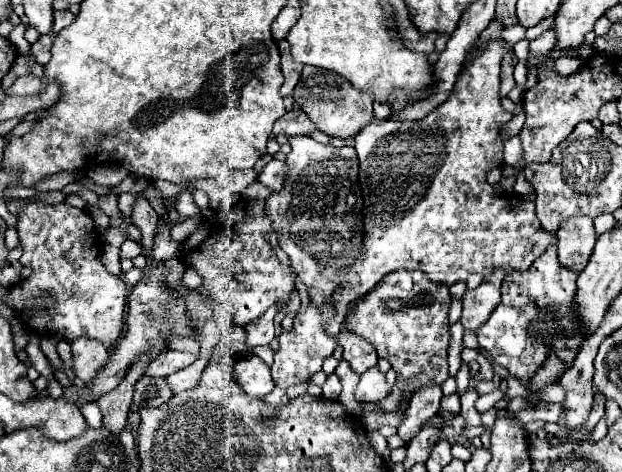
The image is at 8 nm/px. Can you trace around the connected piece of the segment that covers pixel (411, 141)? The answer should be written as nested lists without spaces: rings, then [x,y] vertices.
[[[488,41],[486,47],[472,53],[478,53],[478,57],[466,63],[450,99],[428,117],[418,121],[386,119],[370,123],[354,137],[364,199],[364,249],[358,261],[340,269],[340,285],[336,285],[332,299],[324,301],[322,307],[310,303],[306,311],[294,315],[292,331],[282,331],[278,337],[280,347],[276,349],[274,363],[270,367],[272,379],[278,387],[288,389],[290,385],[310,379],[322,369],[324,359],[330,357],[338,345],[336,335],[340,333],[340,325],[344,323],[350,305],[370,293],[384,275],[396,269],[420,269],[430,275],[430,279],[448,285],[466,279],[470,273],[486,277],[496,267],[504,267],[506,275],[510,275],[514,269],[526,271],[550,243],[556,243],[556,235],[542,231],[532,201],[524,201],[522,197],[496,197],[494,187],[486,181],[488,171],[504,165],[504,141],[498,135],[498,127],[512,119],[512,113],[502,109],[498,99],[500,59],[508,51],[502,41]]]

